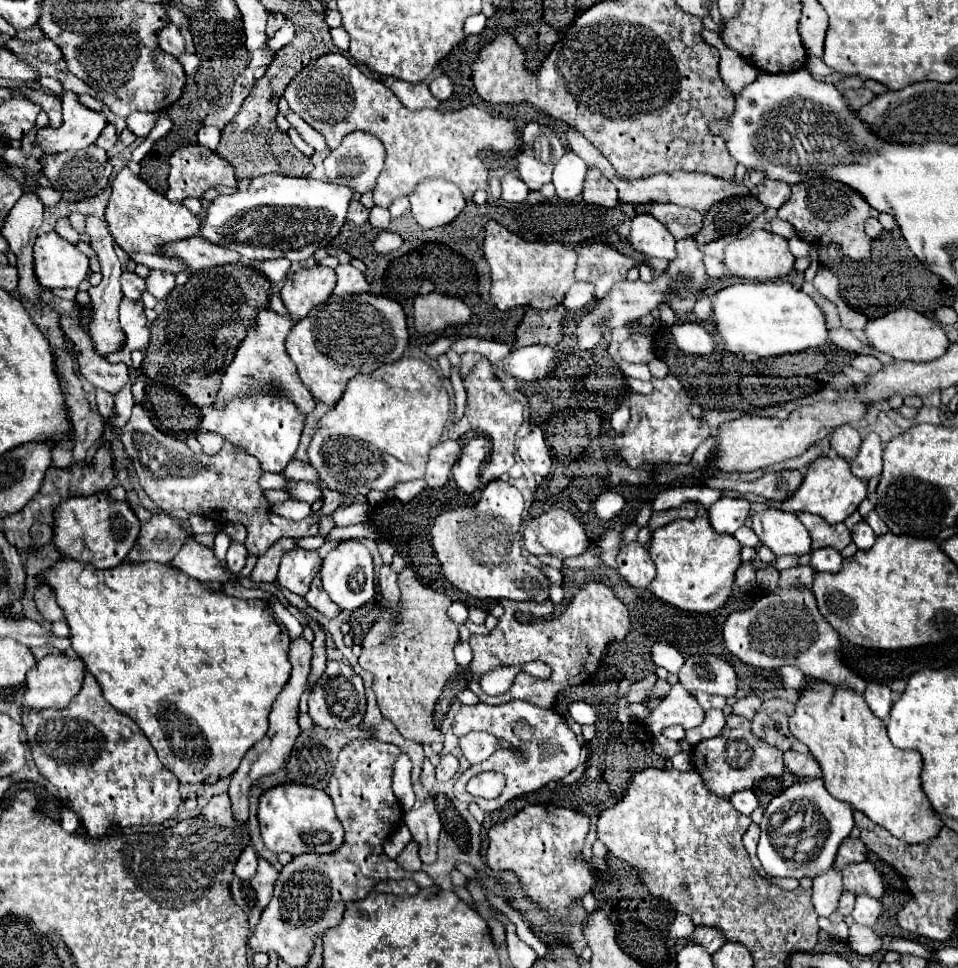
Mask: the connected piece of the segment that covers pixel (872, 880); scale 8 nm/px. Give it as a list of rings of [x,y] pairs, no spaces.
[[[868,860],[862,864],[848,864],[844,868],[844,888],[852,890],[856,896],[870,894],[874,898],[882,898],[884,894],[882,876]]]

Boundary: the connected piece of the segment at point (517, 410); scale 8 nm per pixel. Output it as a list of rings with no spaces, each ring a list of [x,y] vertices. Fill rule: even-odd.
[[[480,360],[463,379],[466,392],[468,392],[468,404],[466,404],[466,414],[460,422],[452,424],[448,430],[448,438],[450,440],[460,440],[466,432],[470,430],[480,430],[486,432],[492,440],[492,452],[490,452],[490,462],[488,466],[482,470],[482,480],[484,482],[492,482],[498,480],[504,472],[508,472],[514,464],[514,436],[518,426],[522,424],[522,404],[512,400],[510,396],[506,396],[506,392],[502,392],[502,384],[496,380],[494,368],[488,360]]]

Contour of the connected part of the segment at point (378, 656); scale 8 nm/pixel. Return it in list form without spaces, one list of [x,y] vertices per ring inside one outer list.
[[[410,568],[398,576],[402,590],[402,620],[392,622],[390,616],[382,616],[362,640],[362,654],[358,658],[360,666],[372,672],[372,690],[378,700],[378,708],[386,720],[390,720],[404,738],[418,744],[432,744],[442,740],[442,732],[432,720],[434,704],[438,702],[442,690],[460,666],[454,660],[454,646],[460,640],[456,624],[448,618],[446,610],[452,600],[432,588],[422,586]]]

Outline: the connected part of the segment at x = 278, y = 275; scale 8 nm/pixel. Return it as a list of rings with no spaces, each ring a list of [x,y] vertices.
[[[268,260],[268,262],[246,262],[248,266],[260,270],[266,278],[270,278],[272,282],[280,282],[288,276],[290,270],[290,262],[288,260]]]

